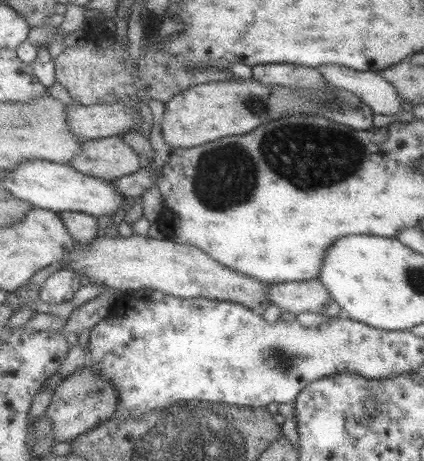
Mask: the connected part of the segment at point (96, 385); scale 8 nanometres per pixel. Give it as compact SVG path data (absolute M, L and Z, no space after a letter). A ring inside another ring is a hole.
M88 364L75 370L55 388L50 405L45 411L46 417L50 417L54 425L54 441L74 440L83 432L97 427L103 420L112 417L117 411L117 403L117 390L105 377L101 378L101 374L94 373Z

